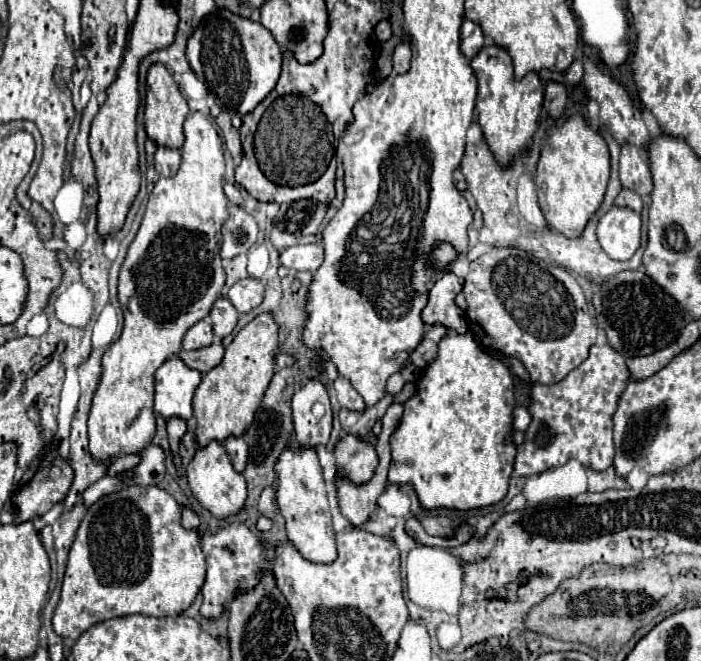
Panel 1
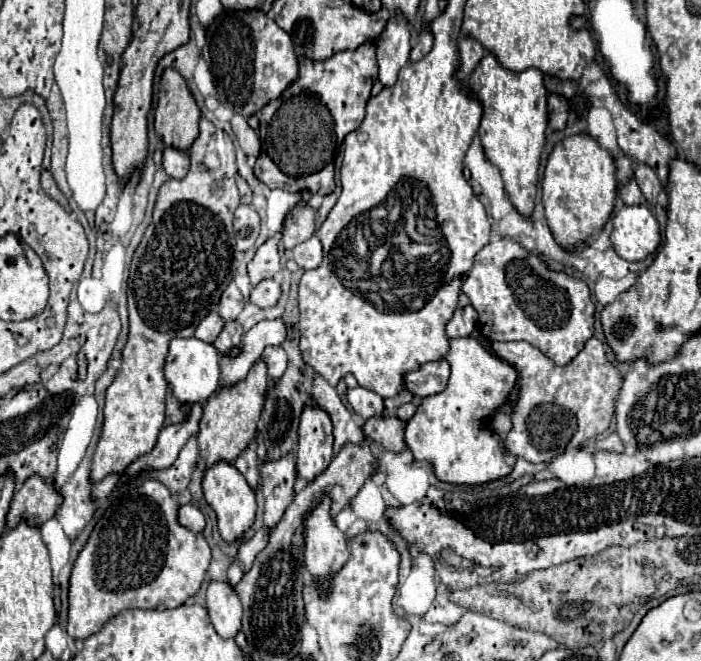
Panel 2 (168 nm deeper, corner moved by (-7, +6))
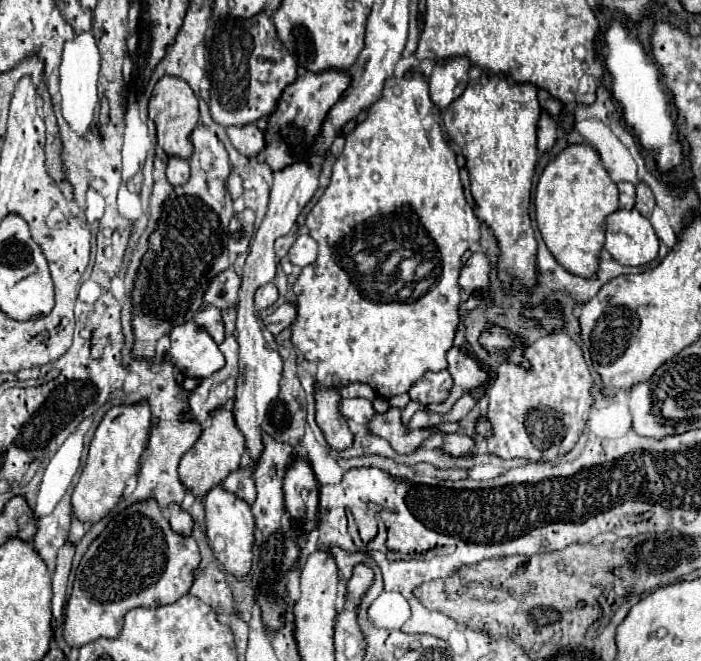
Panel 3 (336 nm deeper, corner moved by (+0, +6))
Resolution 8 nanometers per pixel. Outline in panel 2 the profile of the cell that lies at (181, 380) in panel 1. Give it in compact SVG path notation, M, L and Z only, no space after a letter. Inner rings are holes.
M195 337L173 339L165 363L165 379L173 387L173 395L179 403L197 403L209 399L219 389L219 351Z

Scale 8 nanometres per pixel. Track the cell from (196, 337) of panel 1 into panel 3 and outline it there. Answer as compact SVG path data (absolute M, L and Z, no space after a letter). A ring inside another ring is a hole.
M206 307L202 309L196 317L194 317L194 323L208 331L210 337L220 345L224 341L224 323L222 323L222 317L220 317L220 309L216 307Z

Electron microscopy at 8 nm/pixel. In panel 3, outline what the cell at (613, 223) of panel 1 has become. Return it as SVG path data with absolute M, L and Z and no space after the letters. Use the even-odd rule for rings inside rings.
M618 209L606 217L604 249L622 265L646 265L658 255L658 237L636 209Z

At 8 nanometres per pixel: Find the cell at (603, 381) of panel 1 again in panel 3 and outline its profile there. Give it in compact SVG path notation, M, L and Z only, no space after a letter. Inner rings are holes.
M568 333L540 337L524 349L530 369L502 359L490 385L490 437L488 451L502 459L522 457L528 461L556 459L572 449L582 435L594 405L590 367L580 345Z

